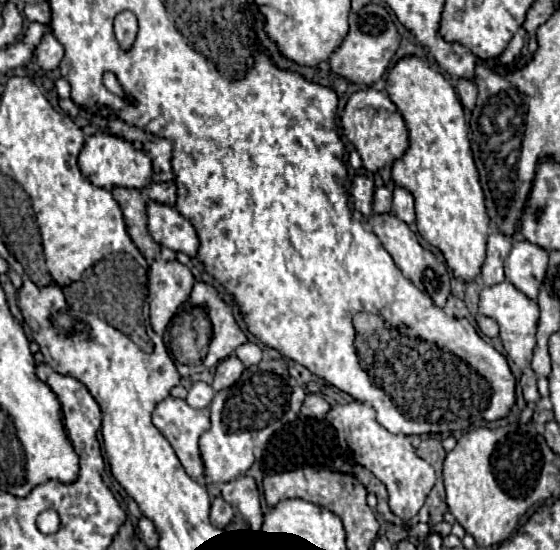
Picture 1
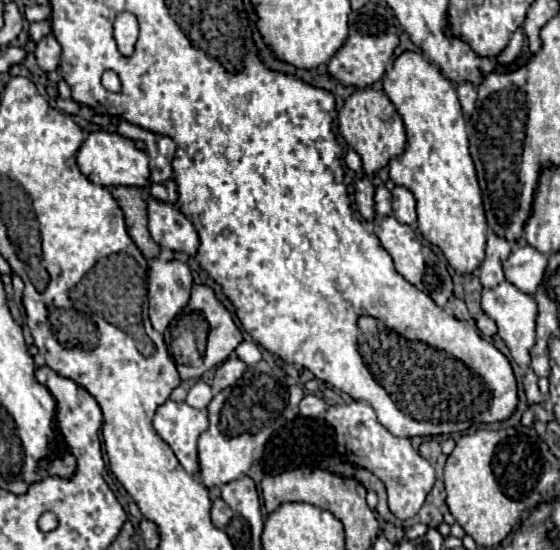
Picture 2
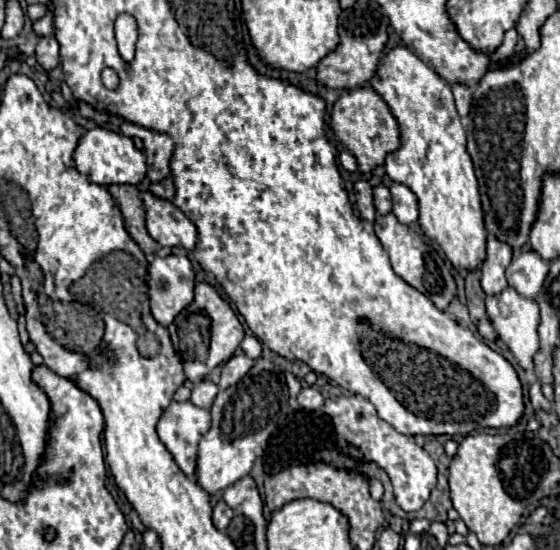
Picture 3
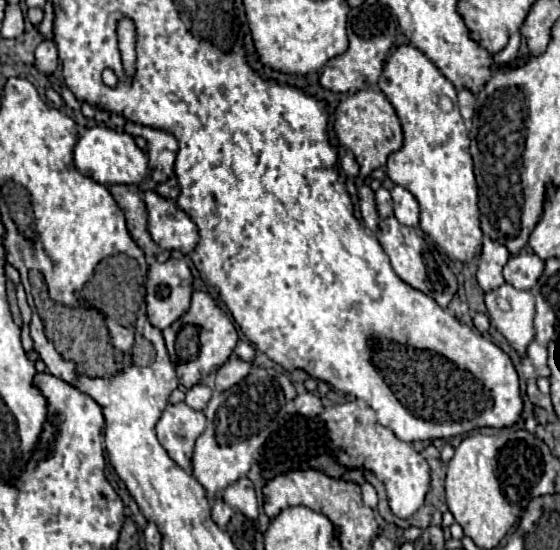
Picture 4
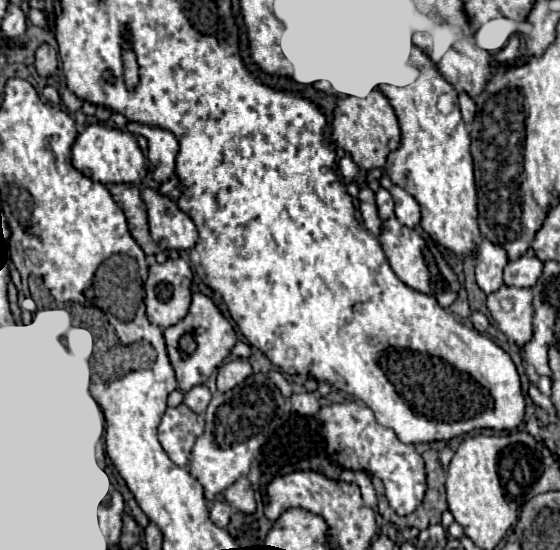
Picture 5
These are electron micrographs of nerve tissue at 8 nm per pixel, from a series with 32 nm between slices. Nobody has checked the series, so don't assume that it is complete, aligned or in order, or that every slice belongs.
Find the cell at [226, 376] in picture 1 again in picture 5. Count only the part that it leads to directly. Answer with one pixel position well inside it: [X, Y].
[236, 371]

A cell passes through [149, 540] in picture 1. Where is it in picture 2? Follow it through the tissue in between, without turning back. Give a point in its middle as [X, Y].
[149, 531]

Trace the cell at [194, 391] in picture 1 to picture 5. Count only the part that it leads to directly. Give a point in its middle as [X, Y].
[198, 399]

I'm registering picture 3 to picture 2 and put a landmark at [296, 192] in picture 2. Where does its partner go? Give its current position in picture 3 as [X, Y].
[293, 190]

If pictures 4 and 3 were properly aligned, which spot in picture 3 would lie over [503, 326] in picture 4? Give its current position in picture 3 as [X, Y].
[507, 334]

